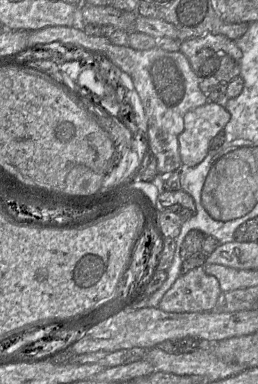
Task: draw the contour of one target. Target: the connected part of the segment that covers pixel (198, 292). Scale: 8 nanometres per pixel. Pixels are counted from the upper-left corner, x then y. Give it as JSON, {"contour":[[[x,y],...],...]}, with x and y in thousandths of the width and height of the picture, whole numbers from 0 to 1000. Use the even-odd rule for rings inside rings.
{"contour":[[[760,695],[682,727],[612,802],[671,815],[822,810],[857,760],[841,724]]]}

